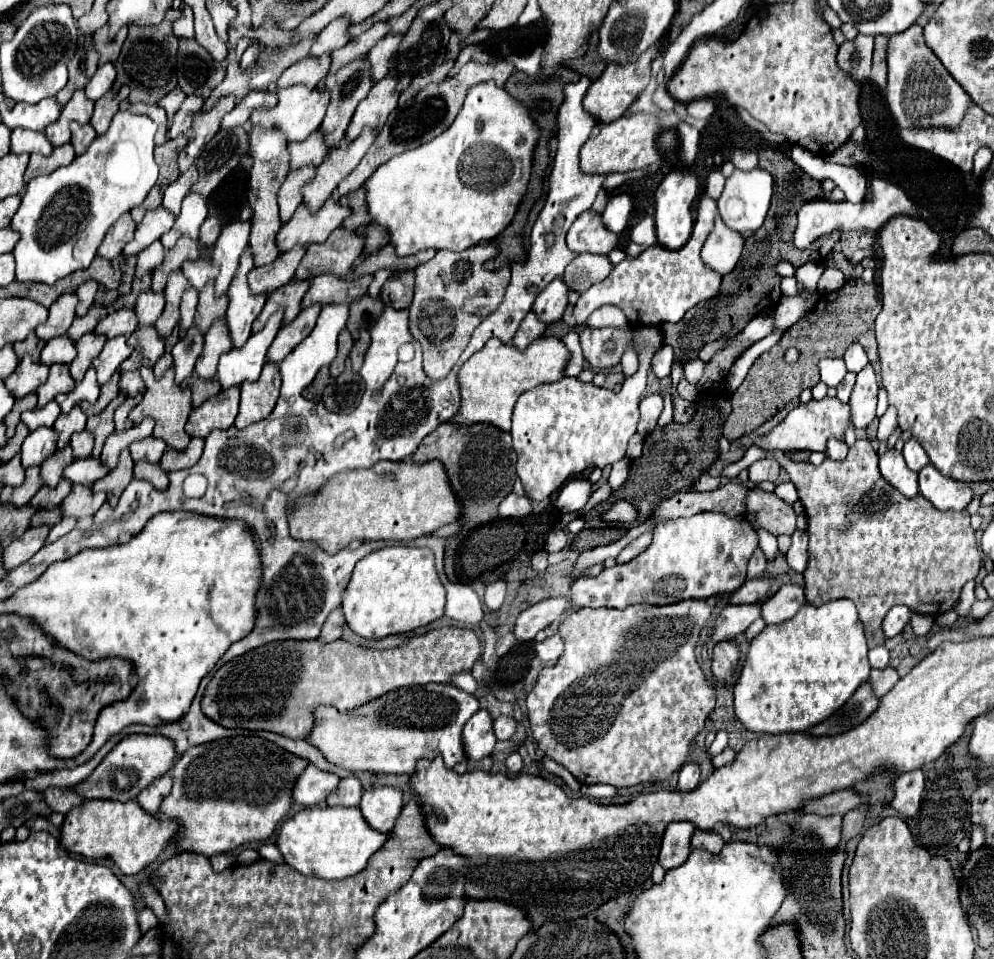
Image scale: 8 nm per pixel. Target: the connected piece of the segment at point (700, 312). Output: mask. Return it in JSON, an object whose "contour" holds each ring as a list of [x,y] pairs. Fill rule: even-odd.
{"contour":[[[775,149],[759,151],[759,167],[769,171],[773,177],[781,177],[781,181],[785,185],[783,185],[783,189],[775,189],[769,213],[765,217],[765,225],[761,225],[761,229],[757,229],[757,233],[745,241],[745,247],[743,247],[741,259],[737,263],[737,269],[727,275],[727,283],[725,283],[725,289],[723,289],[723,295],[727,297],[727,303],[709,301],[709,303],[695,305],[693,309],[689,309],[685,313],[685,317],[681,321],[661,325],[663,343],[673,347],[675,361],[679,361],[679,363],[693,361],[693,353],[703,349],[707,343],[719,341],[727,335],[733,335],[733,333],[741,331],[753,317],[757,317],[761,313],[769,313],[773,309],[773,299],[771,299],[773,289],[775,289],[775,307],[777,307],[777,303],[781,299],[781,289],[779,289],[781,277],[773,271],[773,265],[775,265],[777,259],[787,259],[797,267],[807,263],[807,261],[813,261],[813,259],[823,263],[825,257],[831,253],[833,245],[839,241],[839,231],[833,231],[833,233],[821,235],[807,249],[797,249],[793,245],[793,233],[795,233],[795,227],[797,227],[797,211],[799,211],[801,203],[823,197],[821,181],[809,177],[805,171],[801,171],[791,161],[791,157],[787,153],[779,153]],[[789,181],[793,181],[795,189],[789,189]]]}

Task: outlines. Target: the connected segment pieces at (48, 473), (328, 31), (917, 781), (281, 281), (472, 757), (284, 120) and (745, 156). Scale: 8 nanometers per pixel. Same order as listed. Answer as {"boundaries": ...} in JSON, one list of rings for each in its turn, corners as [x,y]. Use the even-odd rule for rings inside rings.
{"boundaries":[[[[65,445],[63,449],[57,449],[49,459],[43,461],[41,465],[41,477],[43,477],[43,483],[49,485],[49,487],[55,487],[61,477],[63,477],[63,469],[69,465],[69,461],[73,461],[73,449],[71,445]]],[[[347,15],[337,17],[333,23],[329,23],[317,37],[317,41],[311,47],[313,55],[323,55],[323,53],[333,53],[333,49],[339,49],[349,41],[349,27],[351,21]]],[[[921,769],[899,775],[895,781],[895,799],[891,801],[891,807],[907,817],[913,817],[919,811],[923,787],[925,775]]],[[[297,245],[295,249],[289,249],[277,257],[271,265],[255,267],[249,273],[249,287],[253,293],[271,293],[279,285],[285,285],[293,279],[299,261],[303,259],[307,247]]],[[[479,709],[469,719],[469,723],[465,723],[461,739],[465,757],[469,761],[479,761],[485,755],[489,755],[497,743],[497,739],[493,737],[493,717],[485,709]]],[[[291,85],[287,89],[279,89],[279,103],[273,109],[261,109],[261,111],[253,111],[251,115],[251,127],[253,125],[261,125],[261,127],[269,127],[269,125],[277,125],[279,129],[283,129],[289,137],[289,141],[303,141],[305,137],[309,137],[309,133],[313,133],[327,111],[331,93],[329,89],[325,89],[323,85],[319,87],[307,87],[307,85]]],[[[737,149],[737,151],[731,155],[731,163],[733,163],[737,169],[753,171],[753,169],[757,169],[757,153],[755,153],[755,151],[741,151],[741,149]]]]}

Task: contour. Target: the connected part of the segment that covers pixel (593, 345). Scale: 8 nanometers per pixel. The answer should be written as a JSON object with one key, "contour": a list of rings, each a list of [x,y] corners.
{"contour":[[[585,327],[579,333],[579,339],[581,339],[583,357],[591,367],[595,367],[595,369],[611,369],[621,361],[623,351],[631,343],[631,329],[593,329],[593,327]]]}

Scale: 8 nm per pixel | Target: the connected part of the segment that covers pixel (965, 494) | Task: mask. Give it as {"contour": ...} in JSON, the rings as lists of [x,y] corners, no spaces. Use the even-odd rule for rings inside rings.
{"contour":[[[931,463],[919,471],[919,491],[941,511],[963,511],[973,499],[973,491],[967,483],[941,475]]]}

